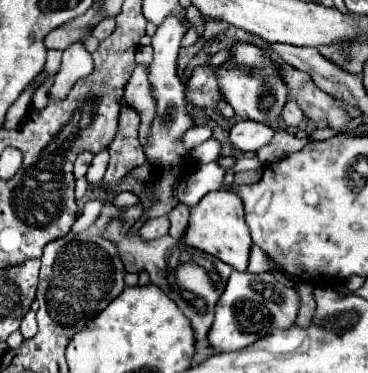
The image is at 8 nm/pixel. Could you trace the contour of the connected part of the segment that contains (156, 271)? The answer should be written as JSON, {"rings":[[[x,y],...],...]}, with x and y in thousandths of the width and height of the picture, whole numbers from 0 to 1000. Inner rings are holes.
{"rings":[[[313,587],[285,614],[280,635],[302,641],[318,657],[329,694],[340,700],[340,721],[351,732],[378,732],[383,721],[394,721],[410,743],[410,759],[438,769],[492,823],[492,834],[519,855],[519,871],[530,882],[530,903],[557,909],[568,871],[579,866],[579,823],[584,823],[590,802],[601,796],[601,786],[617,764],[617,748],[633,732],[633,716],[617,705],[601,705],[601,694],[563,684],[557,673],[541,673],[530,662],[508,662],[497,646],[470,641],[465,630],[432,635],[421,646],[389,646],[367,625],[329,630],[323,614],[329,614],[329,603]],[[497,694],[514,694],[514,700],[497,705]]]}

